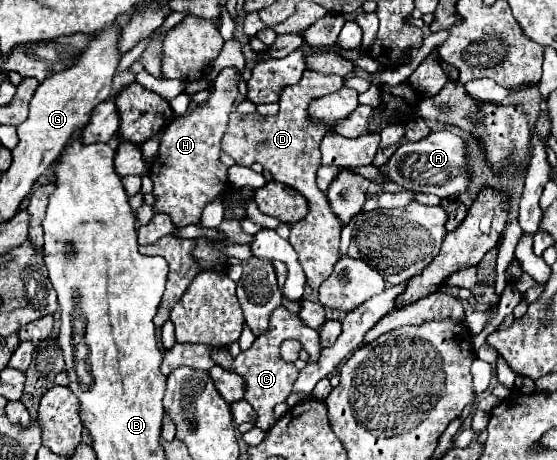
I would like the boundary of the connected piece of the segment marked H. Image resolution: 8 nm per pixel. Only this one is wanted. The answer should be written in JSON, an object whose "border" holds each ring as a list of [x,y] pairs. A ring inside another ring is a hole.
{"border":[[[222,69],[214,81],[208,101],[174,119],[162,133],[160,151],[150,165],[150,177],[154,181],[156,195],[154,211],[170,215],[176,227],[200,223],[204,207],[228,191],[228,167],[220,163],[220,141],[226,133],[228,115],[232,113],[234,99],[238,95],[236,73],[236,69]]]}

